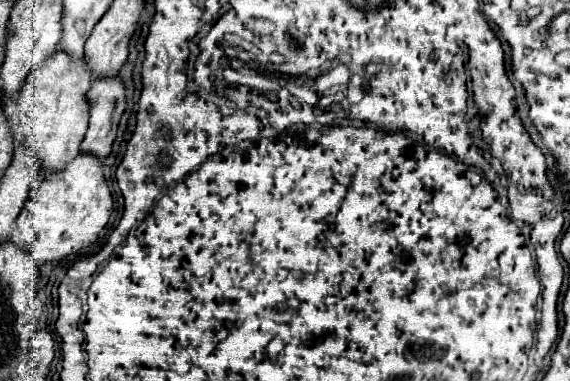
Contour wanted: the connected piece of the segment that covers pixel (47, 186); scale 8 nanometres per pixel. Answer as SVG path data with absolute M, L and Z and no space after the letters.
M80 152L60 174L48 174L40 186L28 196L16 226L24 244L30 248L38 266L50 260L62 260L96 242L98 232L106 226L112 214L112 196L102 176L102 162Z

